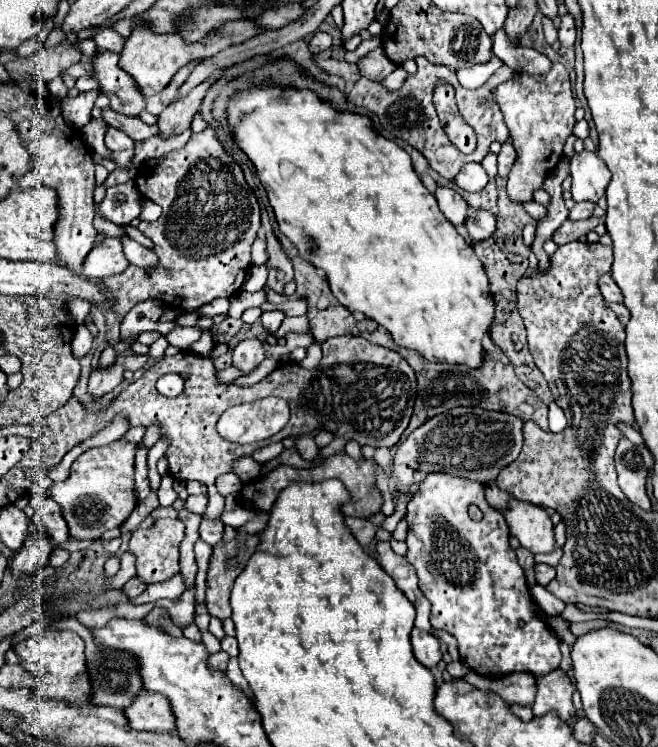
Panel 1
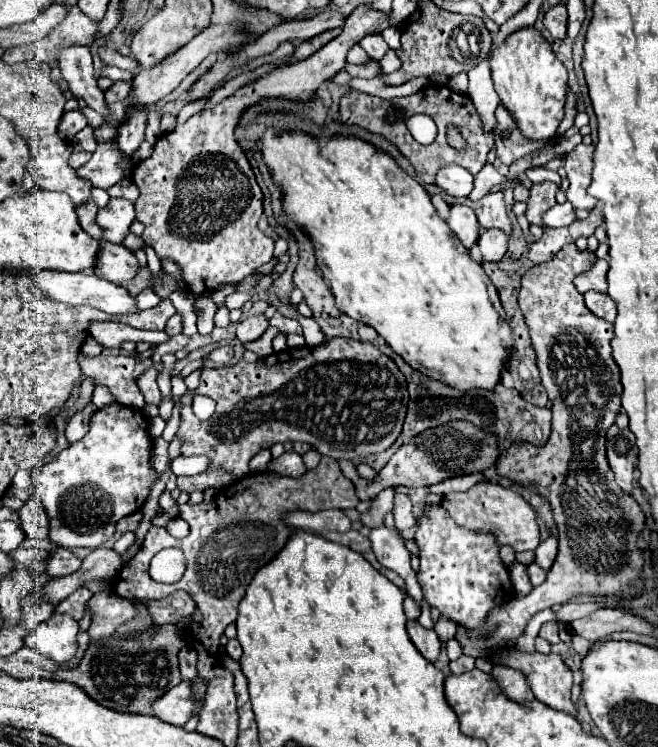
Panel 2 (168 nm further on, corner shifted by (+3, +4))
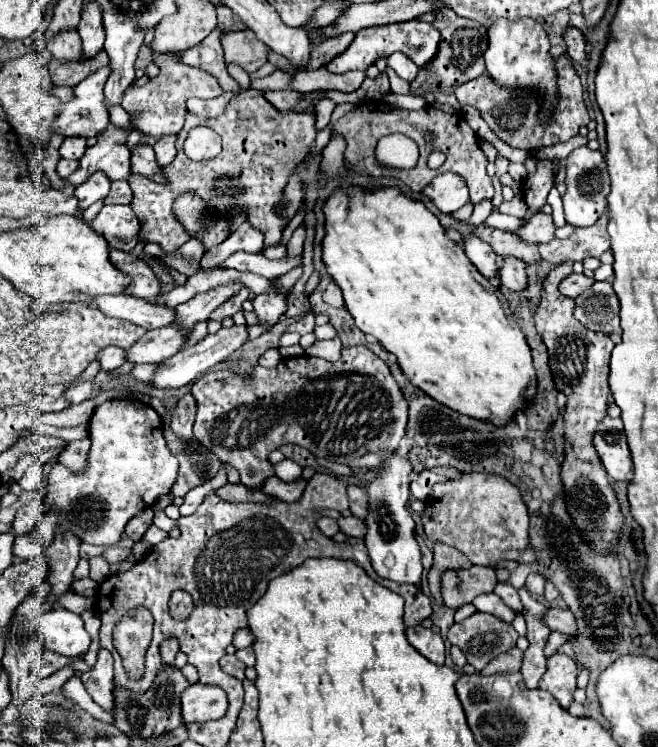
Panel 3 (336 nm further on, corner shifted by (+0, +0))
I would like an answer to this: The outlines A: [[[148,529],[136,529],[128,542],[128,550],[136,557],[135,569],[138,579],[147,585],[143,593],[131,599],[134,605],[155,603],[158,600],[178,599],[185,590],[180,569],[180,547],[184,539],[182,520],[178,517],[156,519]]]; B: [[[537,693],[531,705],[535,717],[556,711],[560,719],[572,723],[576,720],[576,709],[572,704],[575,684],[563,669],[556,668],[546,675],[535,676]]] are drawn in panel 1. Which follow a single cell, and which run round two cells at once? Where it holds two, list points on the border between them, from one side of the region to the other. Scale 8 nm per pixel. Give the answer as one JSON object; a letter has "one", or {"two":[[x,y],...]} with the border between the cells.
{"A":{"two":[[180,574],[175,574],[162,582],[154,582],[147,585]]},"B":"one"}

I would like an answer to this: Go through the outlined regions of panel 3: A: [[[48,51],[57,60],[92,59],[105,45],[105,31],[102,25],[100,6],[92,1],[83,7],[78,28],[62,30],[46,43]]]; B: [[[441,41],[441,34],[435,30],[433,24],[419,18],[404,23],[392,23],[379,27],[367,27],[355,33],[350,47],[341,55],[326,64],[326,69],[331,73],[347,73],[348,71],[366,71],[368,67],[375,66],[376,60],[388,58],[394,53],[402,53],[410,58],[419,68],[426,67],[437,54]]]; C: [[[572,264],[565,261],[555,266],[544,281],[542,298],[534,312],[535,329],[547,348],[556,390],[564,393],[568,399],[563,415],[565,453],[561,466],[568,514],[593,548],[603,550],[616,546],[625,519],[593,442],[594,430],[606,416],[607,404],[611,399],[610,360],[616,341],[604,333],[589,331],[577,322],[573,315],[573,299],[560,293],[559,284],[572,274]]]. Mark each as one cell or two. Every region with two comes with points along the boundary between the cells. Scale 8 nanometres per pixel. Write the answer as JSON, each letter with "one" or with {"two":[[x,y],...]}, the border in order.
{"A":{"two":[[77,29],[81,41],[82,58]]},"B":"one","C":"one"}

